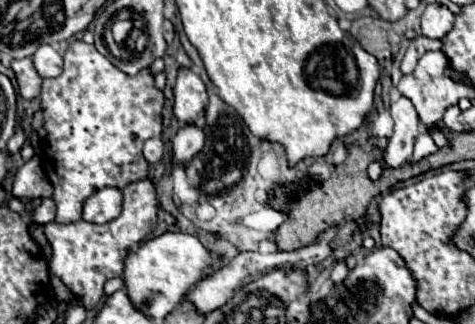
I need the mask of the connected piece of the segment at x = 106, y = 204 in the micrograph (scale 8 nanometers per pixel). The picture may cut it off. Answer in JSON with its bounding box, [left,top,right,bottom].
[82,188,122,224]

